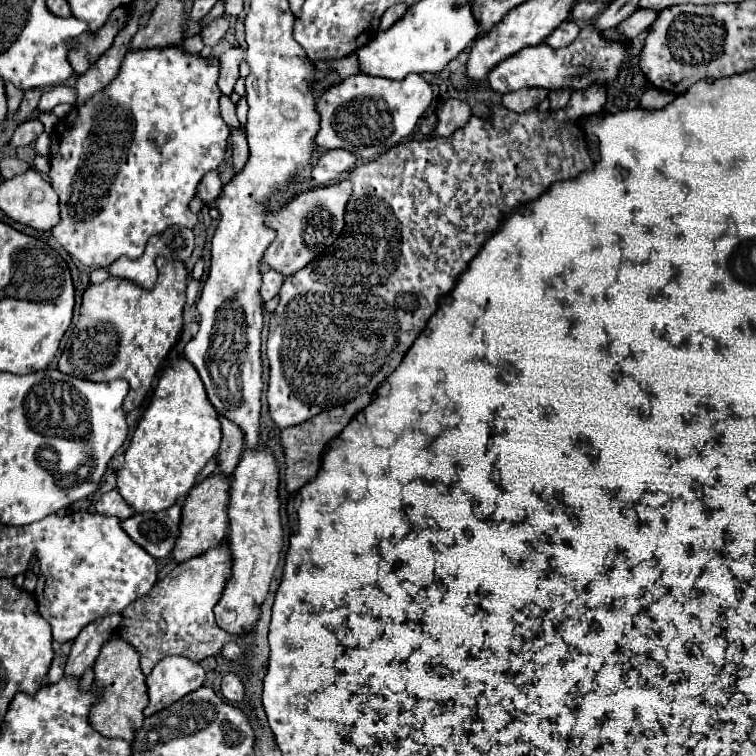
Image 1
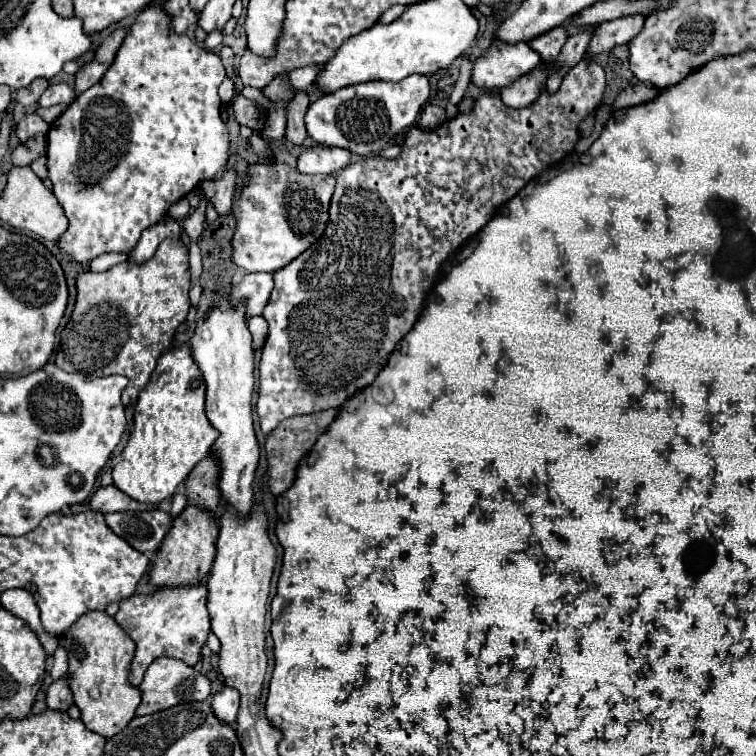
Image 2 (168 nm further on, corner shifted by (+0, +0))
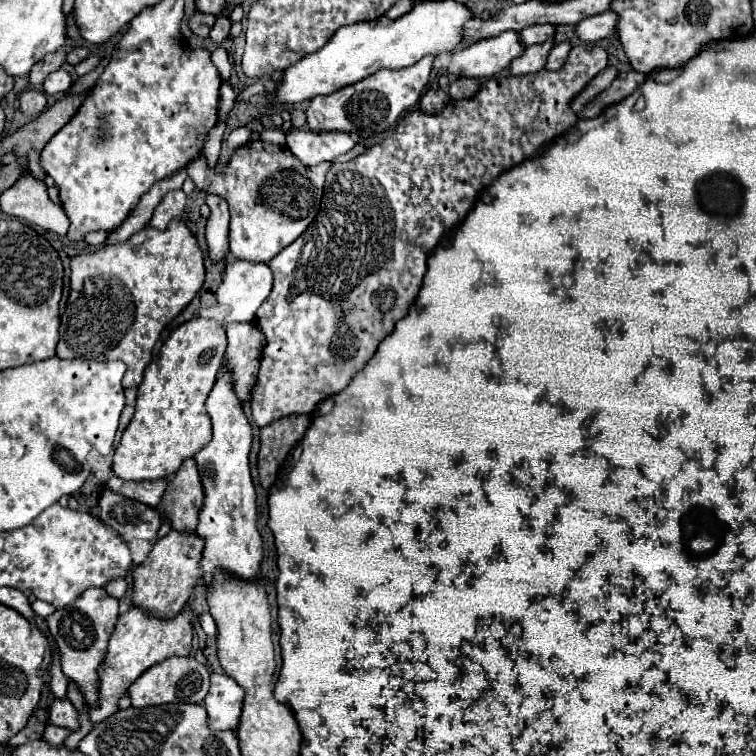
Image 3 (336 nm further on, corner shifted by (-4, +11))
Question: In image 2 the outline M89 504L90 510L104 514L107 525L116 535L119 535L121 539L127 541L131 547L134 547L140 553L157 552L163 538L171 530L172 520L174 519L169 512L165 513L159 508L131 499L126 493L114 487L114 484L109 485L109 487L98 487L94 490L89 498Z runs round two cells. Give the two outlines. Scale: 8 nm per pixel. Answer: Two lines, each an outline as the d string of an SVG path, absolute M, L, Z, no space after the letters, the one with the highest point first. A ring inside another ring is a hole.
M114 484L109 485L109 487L98 487L98 489L94 490L89 498L89 504L90 510L103 514L123 511L141 512L153 508L151 505L131 499L126 493L114 487Z
M153 507L141 512L104 514L105 521L121 539L140 553L155 553L171 530L171 513Z

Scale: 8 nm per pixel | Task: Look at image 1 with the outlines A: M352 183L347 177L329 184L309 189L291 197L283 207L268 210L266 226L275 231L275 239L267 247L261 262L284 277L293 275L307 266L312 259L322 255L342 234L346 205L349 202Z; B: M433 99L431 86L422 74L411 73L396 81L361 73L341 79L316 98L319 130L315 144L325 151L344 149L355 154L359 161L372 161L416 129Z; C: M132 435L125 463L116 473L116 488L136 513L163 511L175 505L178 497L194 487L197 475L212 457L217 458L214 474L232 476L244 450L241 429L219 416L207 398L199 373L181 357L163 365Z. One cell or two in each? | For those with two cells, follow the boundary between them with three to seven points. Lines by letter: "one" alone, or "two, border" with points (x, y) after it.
A: one
B: one
C: two, border (220, 416), (221, 440), (214, 456)

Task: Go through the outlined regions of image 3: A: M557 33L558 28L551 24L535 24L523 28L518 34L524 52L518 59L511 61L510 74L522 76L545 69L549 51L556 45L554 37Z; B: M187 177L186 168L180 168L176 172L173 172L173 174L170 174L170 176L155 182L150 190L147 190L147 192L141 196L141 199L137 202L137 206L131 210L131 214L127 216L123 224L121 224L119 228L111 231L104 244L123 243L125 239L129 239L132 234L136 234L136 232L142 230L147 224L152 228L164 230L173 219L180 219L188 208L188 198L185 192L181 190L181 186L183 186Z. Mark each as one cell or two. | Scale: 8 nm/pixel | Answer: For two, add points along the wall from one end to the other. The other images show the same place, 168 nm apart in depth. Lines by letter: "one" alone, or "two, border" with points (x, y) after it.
A: two, border (553, 39), (547, 38), (524, 47)
B: two, border (180, 189), (169, 190), (158, 201), (147, 223)

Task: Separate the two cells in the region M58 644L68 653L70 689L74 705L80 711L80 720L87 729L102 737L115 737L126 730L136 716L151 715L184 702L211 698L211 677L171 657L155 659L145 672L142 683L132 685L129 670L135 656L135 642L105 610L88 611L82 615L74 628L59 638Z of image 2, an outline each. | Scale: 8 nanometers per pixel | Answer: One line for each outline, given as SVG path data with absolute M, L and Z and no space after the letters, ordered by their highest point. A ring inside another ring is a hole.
M95 610L82 615L74 628L59 638L58 644L63 646L68 653L70 689L73 693L74 705L79 708L81 722L87 729L105 738L115 737L121 731L126 730L129 722L136 717L135 711L141 706L142 700L140 687L132 685L129 679L129 670L131 670L133 656L135 656L135 642L119 627L114 617L109 616L105 610Z
M161 656L151 663L142 683L138 686L142 692L142 700L141 706L135 711L136 716L151 715L184 702L204 701L211 698L211 683L212 679L209 675L196 671L193 666L175 658Z

